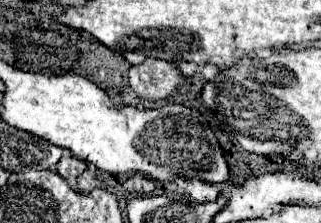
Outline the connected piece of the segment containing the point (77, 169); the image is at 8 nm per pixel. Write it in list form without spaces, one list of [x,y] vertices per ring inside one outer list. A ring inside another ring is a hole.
[[[65,156],[65,158],[61,158],[61,162],[57,164],[57,172],[59,172],[65,180],[69,180],[69,182],[73,182],[75,176],[79,176],[81,172],[85,172],[85,168],[87,168],[87,164],[81,162],[79,158],[73,158],[73,156]]]

